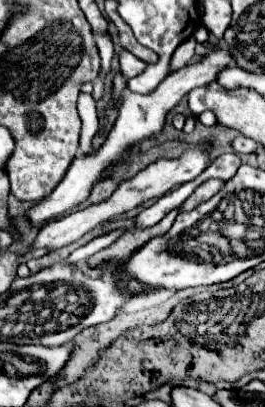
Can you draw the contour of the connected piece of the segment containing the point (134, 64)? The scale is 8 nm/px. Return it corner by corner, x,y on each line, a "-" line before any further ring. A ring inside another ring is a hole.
121,49
121,53
119,53
119,63
121,63
121,73
123,73
127,79
139,75
139,73
147,67
147,63
135,59
135,57
133,57
129,51
125,51
125,49

